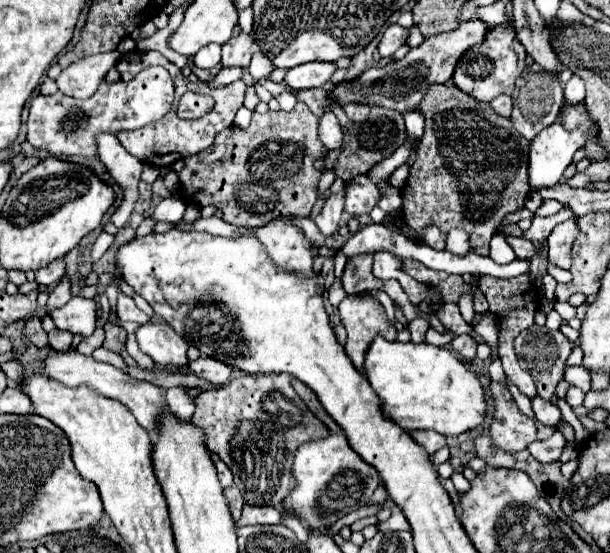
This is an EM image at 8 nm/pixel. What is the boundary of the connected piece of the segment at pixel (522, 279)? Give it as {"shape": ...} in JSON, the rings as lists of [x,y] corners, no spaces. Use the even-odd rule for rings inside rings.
{"shape":[[[529,274],[509,278],[509,280],[495,280],[491,276],[483,276],[479,288],[481,288],[481,292],[485,294],[485,298],[489,302],[489,312],[495,314],[499,318],[499,324],[501,324],[501,330],[499,330],[499,358],[501,358],[501,364],[503,364],[503,370],[505,370],[507,378],[519,388],[521,394],[525,394],[527,398],[535,398],[537,396],[535,384],[533,384],[529,372],[521,370],[519,360],[517,360],[515,350],[513,350],[513,340],[521,330],[525,330],[533,324],[533,314],[539,306],[539,292],[529,282]]]}

